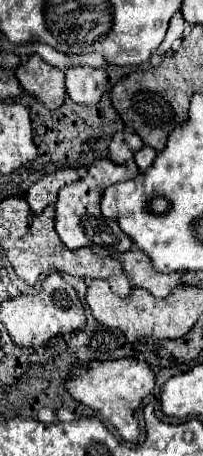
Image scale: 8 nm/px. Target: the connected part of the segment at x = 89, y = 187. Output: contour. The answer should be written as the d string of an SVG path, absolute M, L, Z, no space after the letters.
M97 159L87 175L71 185L65 185L59 195L57 195L57 211L55 211L55 229L63 241L63 245L67 249L81 249L81 247L91 247L97 255L101 257L109 257L109 255L117 255L117 253L125 253L133 247L133 239L129 239L129 235L125 235L121 231L121 227L103 217L101 209L99 209L99 203L101 203L101 195L103 191L113 185L113 183L119 183L119 181L129 181L133 177L139 175L139 167L133 159L129 159L127 163L123 165L115 165L111 163L109 159Z

